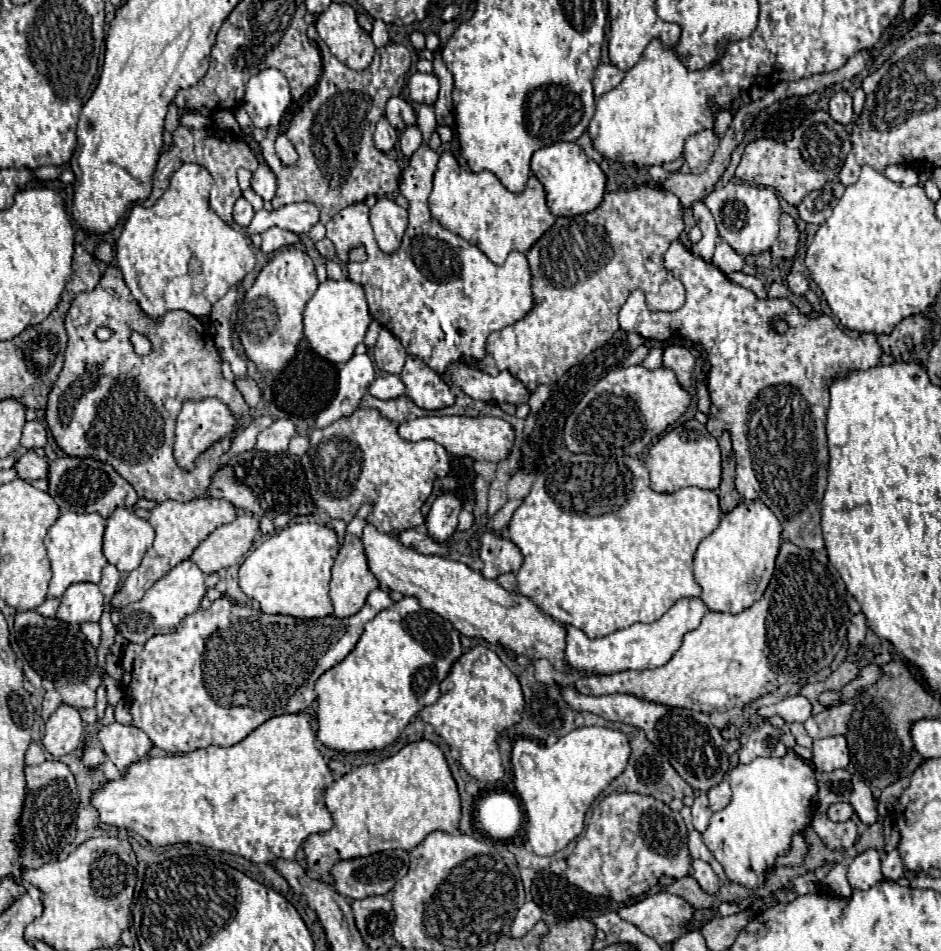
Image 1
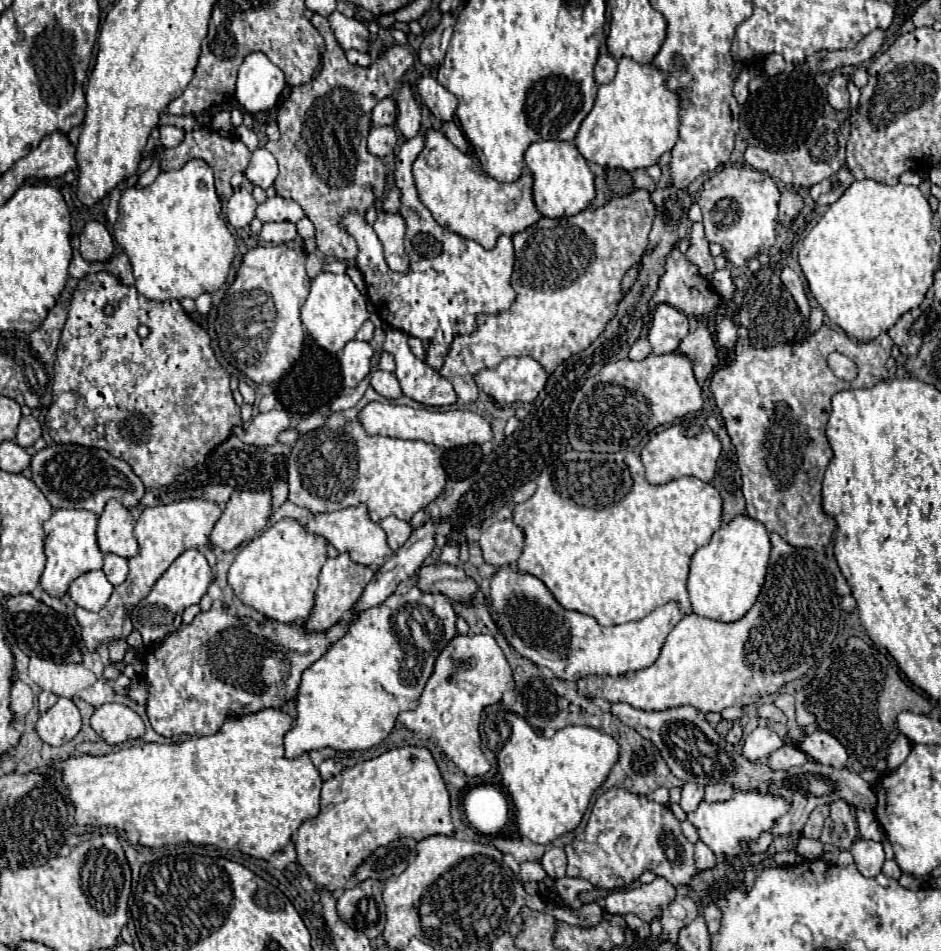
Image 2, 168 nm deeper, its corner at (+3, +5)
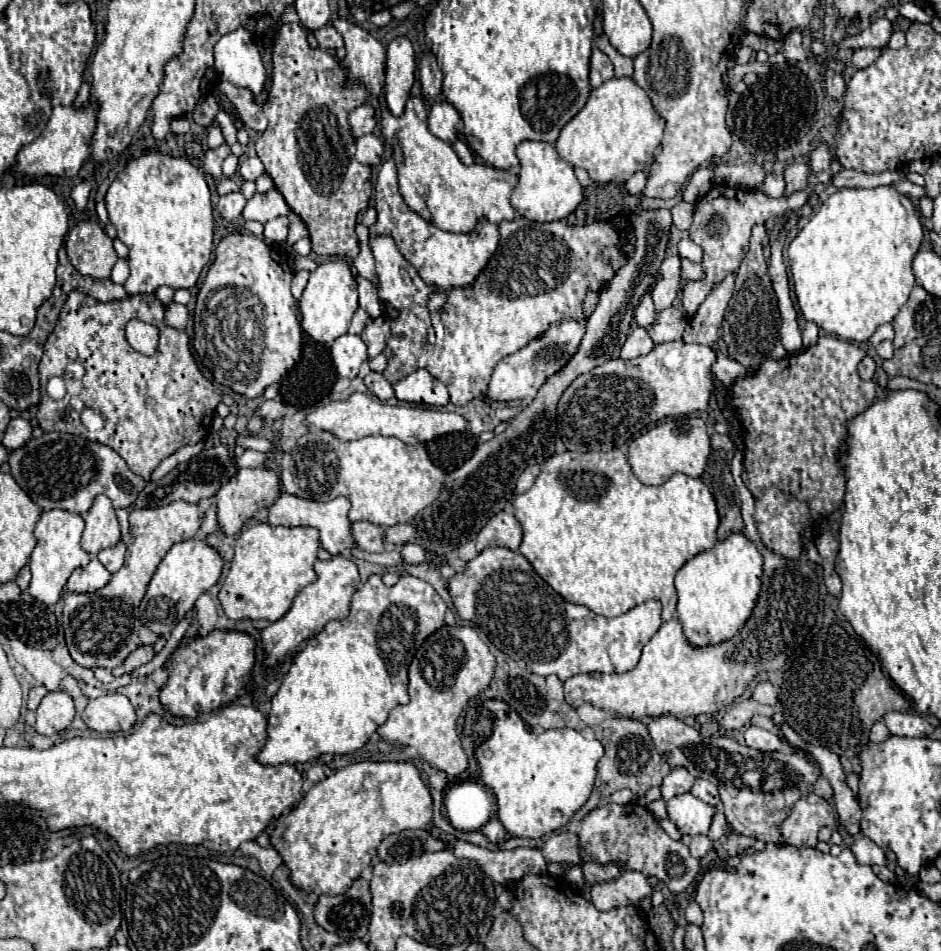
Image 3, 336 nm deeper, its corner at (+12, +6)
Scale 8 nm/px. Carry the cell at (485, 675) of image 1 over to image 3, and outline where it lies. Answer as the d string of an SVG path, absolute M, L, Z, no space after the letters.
M442 626L426 638L408 668L410 704L390 712L378 734L386 742L414 746L434 768L458 776L468 768L468 756L456 730L456 722L470 698L486 690L496 672L496 658L470 626Z

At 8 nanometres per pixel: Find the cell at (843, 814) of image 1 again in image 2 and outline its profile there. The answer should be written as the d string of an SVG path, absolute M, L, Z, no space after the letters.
M819 805L807 819L805 829L803 829L803 837L807 839L819 839L821 837L821 829L823 829L823 821L829 817L829 805Z

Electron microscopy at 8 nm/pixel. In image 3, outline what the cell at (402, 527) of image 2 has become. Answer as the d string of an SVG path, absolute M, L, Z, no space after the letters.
M354 522L352 524L352 534L356 538L358 548L366 552L384 552L384 530L372 522Z

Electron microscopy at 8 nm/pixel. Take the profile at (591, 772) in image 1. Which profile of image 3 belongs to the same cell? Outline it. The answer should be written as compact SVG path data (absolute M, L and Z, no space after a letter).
M502 700L484 702L494 714L492 736L476 748L482 780L492 788L498 806L498 818L510 836L542 838L562 828L574 812L588 800L596 764L604 756L604 746L592 738L584 738L578 730L560 728L534 734L522 718Z

